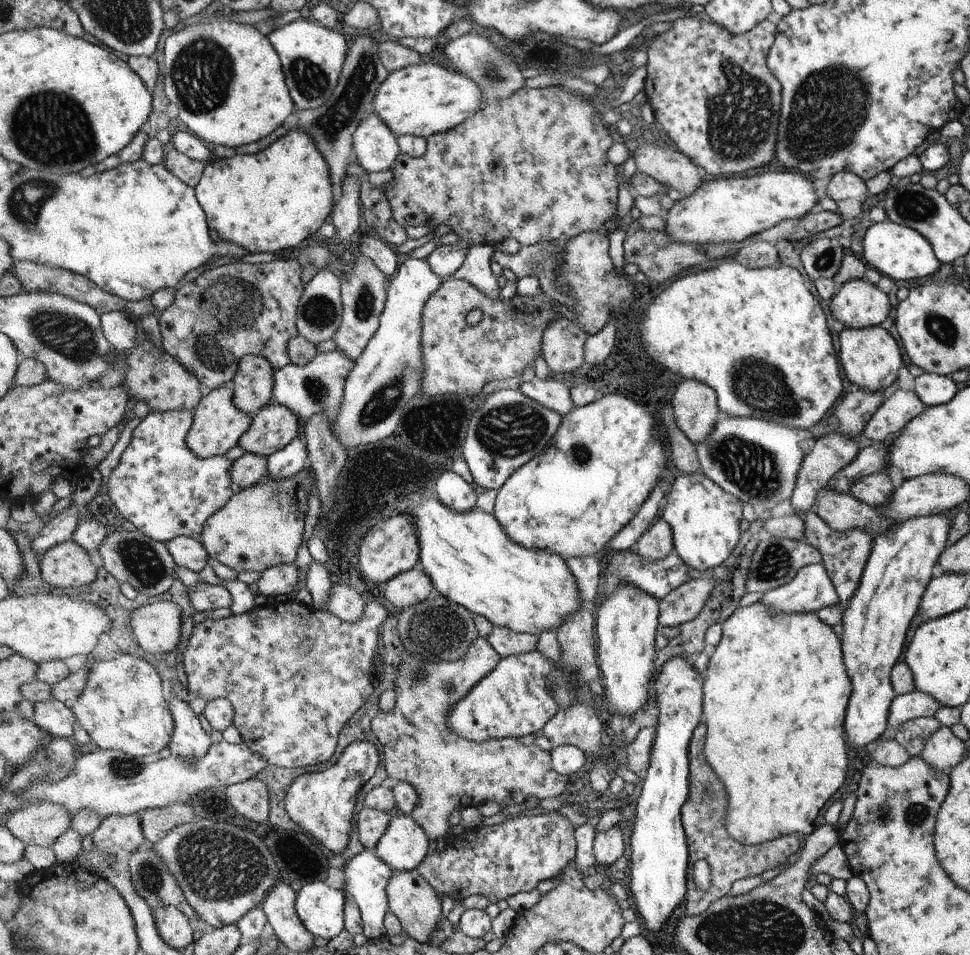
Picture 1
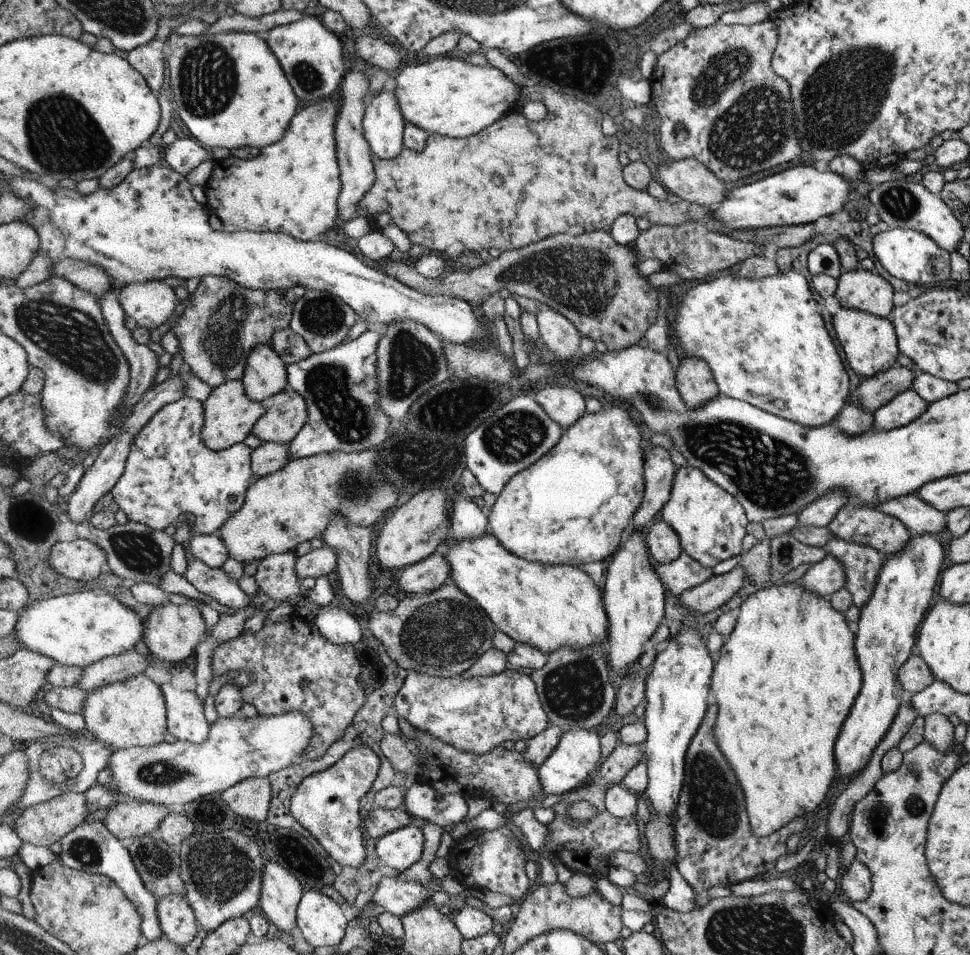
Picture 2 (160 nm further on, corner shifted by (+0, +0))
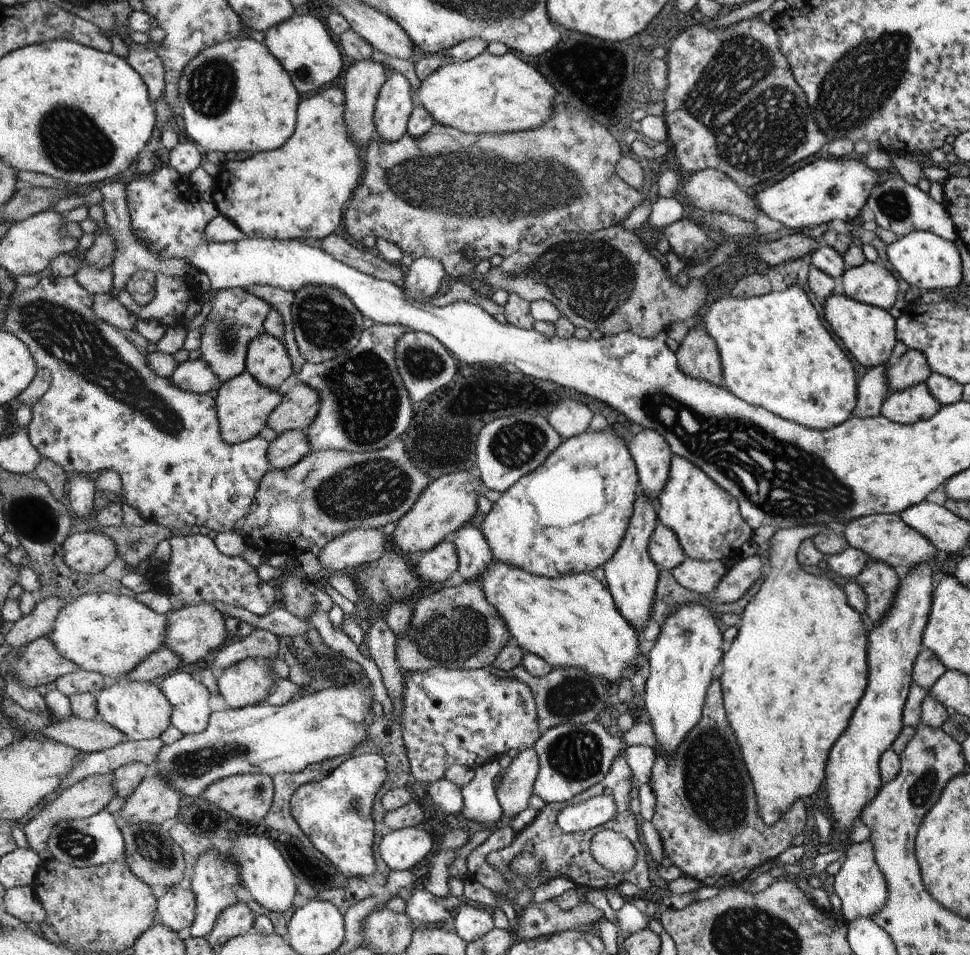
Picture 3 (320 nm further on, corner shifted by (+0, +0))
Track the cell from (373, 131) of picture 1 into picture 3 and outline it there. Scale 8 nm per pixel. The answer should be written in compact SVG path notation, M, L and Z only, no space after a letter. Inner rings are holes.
M395 71L380 88L373 121L376 134L383 141L397 141L407 133L407 124L414 114L412 88L408 78Z

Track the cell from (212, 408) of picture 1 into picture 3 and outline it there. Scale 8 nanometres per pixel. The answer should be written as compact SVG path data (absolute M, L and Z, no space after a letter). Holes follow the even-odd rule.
M247 370L220 384L216 396L221 435L227 443L243 443L262 432L269 424L275 408L283 402L284 396L276 389L265 387Z

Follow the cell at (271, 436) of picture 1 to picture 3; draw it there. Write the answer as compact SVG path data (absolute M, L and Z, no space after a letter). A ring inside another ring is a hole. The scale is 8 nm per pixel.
M298 382L272 412L268 427L276 430L278 435L294 429L307 429L317 417L320 399L314 388Z

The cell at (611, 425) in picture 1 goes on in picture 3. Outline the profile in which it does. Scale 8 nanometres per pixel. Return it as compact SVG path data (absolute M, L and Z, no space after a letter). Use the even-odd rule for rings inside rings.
M588 430L581 435L563 441L561 446L552 453L550 458L542 466L524 475L512 488L503 492L499 500L493 503L492 509L486 514L486 518L482 520L480 530L490 547L494 560L519 569L524 569L531 575L555 579L572 573L592 574L592 571L595 571L598 567L602 567L619 550L627 534L627 528L630 526L631 516L634 514L635 498L637 497L636 492L638 492L639 486L638 469L636 468L634 458L630 454L630 450L627 448L626 442L624 442L624 438L617 436L614 430L600 431L597 433Z

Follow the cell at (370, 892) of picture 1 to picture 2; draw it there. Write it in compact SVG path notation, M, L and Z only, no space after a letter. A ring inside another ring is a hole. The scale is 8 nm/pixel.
M382 877L371 900L372 904L403 917L428 903L431 895L420 883L403 881L396 877Z

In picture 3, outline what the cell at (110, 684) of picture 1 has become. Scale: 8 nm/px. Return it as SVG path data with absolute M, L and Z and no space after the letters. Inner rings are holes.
M122 679L109 685L97 697L99 718L116 727L127 736L127 740L155 739L170 726L170 701L164 702L164 692L154 686L153 681Z

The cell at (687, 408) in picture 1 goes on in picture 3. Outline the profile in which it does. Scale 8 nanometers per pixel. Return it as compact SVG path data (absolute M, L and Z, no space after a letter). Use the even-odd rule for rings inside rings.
M696 323L675 352L681 371L696 379L723 386L723 365L715 338L704 323Z

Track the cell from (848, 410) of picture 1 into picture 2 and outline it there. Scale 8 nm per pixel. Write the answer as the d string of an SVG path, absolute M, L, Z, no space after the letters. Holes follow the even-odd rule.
M900 365L871 376L854 393L854 402L867 411L874 412L879 406L888 404L895 396L911 388L914 372Z

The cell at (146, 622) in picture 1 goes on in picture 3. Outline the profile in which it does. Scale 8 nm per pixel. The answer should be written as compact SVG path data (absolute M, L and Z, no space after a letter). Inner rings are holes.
M215 604L186 605L184 608L172 610L166 614L168 620L167 640L162 647L168 647L172 652L181 656L182 664L191 667L199 665L206 654L220 649L229 641L228 630L224 621L226 617L220 613Z

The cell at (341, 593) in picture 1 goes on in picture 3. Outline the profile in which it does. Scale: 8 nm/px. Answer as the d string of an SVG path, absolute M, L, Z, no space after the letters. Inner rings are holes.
M478 582L462 583L429 593L426 596L412 598L413 617L407 635L397 638L397 661L404 672L427 671L434 667L444 668L489 668L498 656L498 653L512 638L502 615L488 600L484 589Z

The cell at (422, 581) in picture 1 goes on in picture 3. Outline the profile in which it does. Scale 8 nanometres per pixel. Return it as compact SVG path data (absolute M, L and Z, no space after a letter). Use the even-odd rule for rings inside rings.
M446 538L434 548L424 551L422 558L414 562L415 573L421 578L423 584L444 582L458 568L457 546L451 538Z

